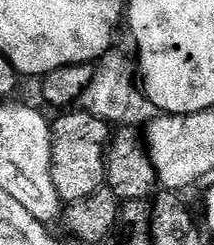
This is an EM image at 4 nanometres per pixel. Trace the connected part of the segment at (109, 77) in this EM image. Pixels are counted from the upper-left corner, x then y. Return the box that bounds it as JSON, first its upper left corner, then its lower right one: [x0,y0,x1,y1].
[80,42,156,128]

